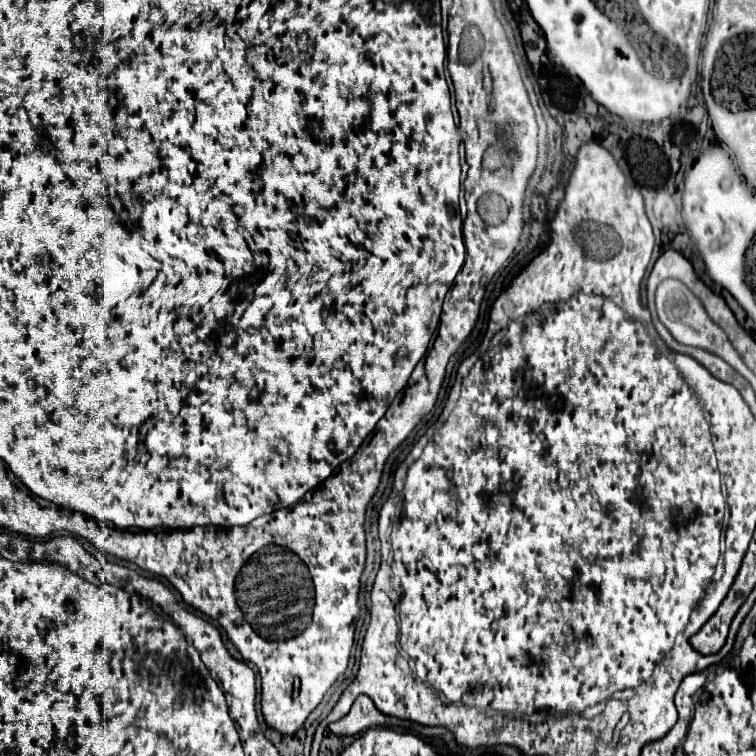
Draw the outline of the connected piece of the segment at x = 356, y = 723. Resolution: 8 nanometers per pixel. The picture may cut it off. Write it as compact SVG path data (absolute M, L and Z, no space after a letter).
M360 695L360 697L354 701L350 713L344 715L340 721L330 723L328 729L330 729L332 733L336 733L336 735L356 735L356 733L366 731L366 729L370 729L370 727L388 725L388 721L390 721L390 719L388 719L386 715L382 715L382 713L374 707L374 703L372 703L370 697Z

